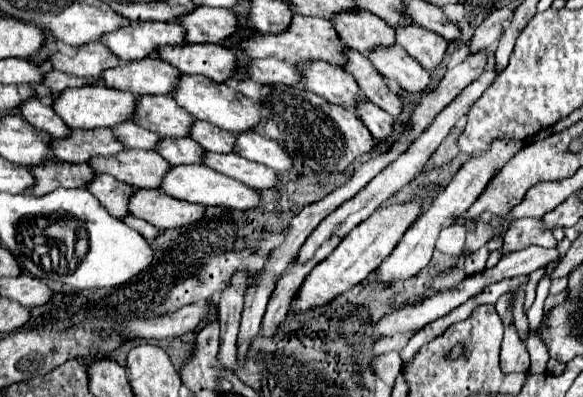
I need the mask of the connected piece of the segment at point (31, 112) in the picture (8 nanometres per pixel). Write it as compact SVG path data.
M38 98L26 100L20 106L20 112L32 126L50 132L54 138L64 138L64 134L70 134L70 128L62 122L62 118L50 106L44 106Z

